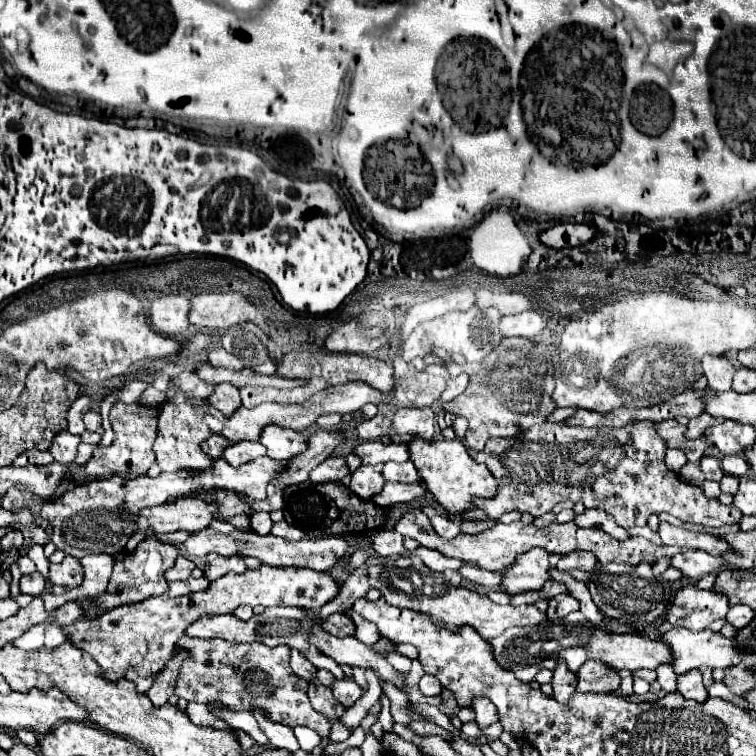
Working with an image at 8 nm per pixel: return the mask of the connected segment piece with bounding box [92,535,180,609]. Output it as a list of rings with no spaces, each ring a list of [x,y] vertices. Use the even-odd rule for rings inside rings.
[[[148,535],[134,553],[128,553],[126,559],[122,563],[114,565],[110,583],[106,593],[94,597],[92,601],[100,607],[100,609],[112,609],[118,605],[126,605],[126,603],[138,603],[142,599],[148,599],[152,595],[164,595],[168,591],[168,583],[164,581],[164,571],[170,569],[174,565],[180,551],[178,547],[170,545],[170,543],[162,543],[156,535]]]

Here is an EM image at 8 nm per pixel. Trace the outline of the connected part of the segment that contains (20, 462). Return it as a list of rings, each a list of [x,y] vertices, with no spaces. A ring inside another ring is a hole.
[[[30,449],[26,453],[22,453],[14,465],[16,467],[24,467],[24,465],[48,465],[52,463],[52,455],[48,451],[36,451],[36,449]]]

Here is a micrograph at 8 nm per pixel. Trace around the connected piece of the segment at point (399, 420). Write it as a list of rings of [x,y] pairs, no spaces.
[[[378,405],[374,419],[358,425],[358,437],[362,439],[380,439],[382,435],[400,435],[400,437],[424,437],[432,439],[436,425],[436,415],[430,407],[424,409],[404,409],[396,405]]]

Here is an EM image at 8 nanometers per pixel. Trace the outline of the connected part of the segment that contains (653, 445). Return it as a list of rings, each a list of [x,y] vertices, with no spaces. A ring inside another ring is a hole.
[[[636,421],[624,429],[584,429],[568,427],[564,423],[542,423],[526,429],[516,437],[496,437],[488,439],[486,447],[474,455],[478,463],[484,463],[498,481],[498,493],[492,501],[476,501],[476,507],[484,509],[492,519],[500,519],[506,511],[530,513],[540,517],[552,511],[560,501],[582,501],[586,509],[602,509],[610,513],[622,527],[644,527],[650,513],[670,513],[680,521],[704,525],[704,527],[722,527],[740,523],[742,513],[734,505],[722,505],[718,499],[708,499],[700,487],[688,485],[680,479],[678,473],[670,471],[664,465],[664,455],[668,447],[666,441],[656,433],[652,421]]]

